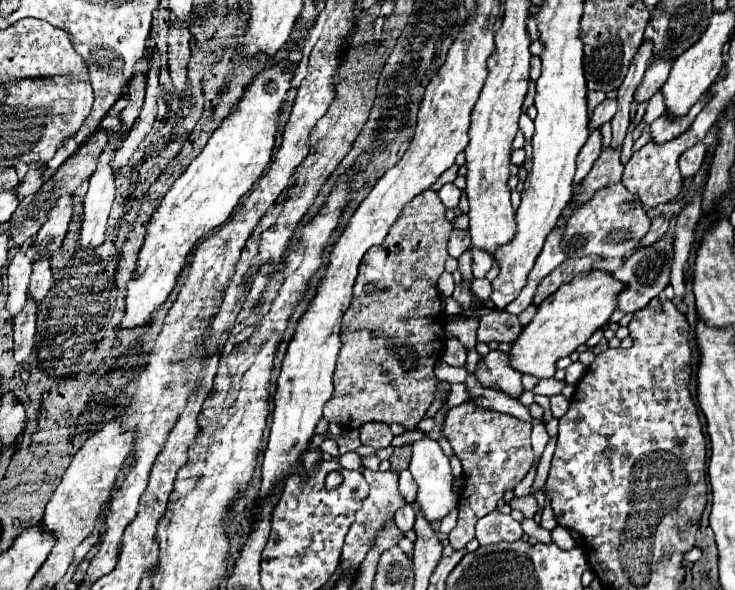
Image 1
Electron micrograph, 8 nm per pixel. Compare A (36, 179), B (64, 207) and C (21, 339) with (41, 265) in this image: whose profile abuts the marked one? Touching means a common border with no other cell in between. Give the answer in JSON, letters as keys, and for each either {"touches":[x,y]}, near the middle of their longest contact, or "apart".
{"A":"apart","B":{"touches":[43,253]},"C":{"touches":[33,300]}}

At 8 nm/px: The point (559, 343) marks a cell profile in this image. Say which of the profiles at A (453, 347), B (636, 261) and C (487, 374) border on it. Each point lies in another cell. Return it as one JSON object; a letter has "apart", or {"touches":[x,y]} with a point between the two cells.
{"A":"apart","B":{"touches":[621,288]},"C":{"touches":[512,366]}}

